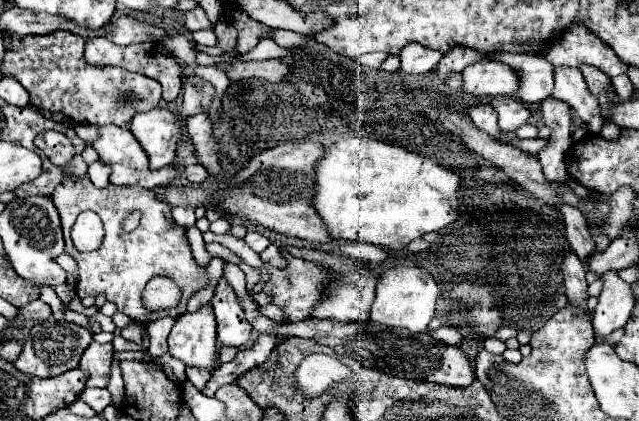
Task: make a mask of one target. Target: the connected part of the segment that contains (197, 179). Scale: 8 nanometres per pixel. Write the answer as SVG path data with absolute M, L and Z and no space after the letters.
M190 165L190 167L186 167L186 171L184 171L184 175L186 175L186 179L190 181L190 183L202 183L206 177L208 177L208 171L202 167L202 165Z

